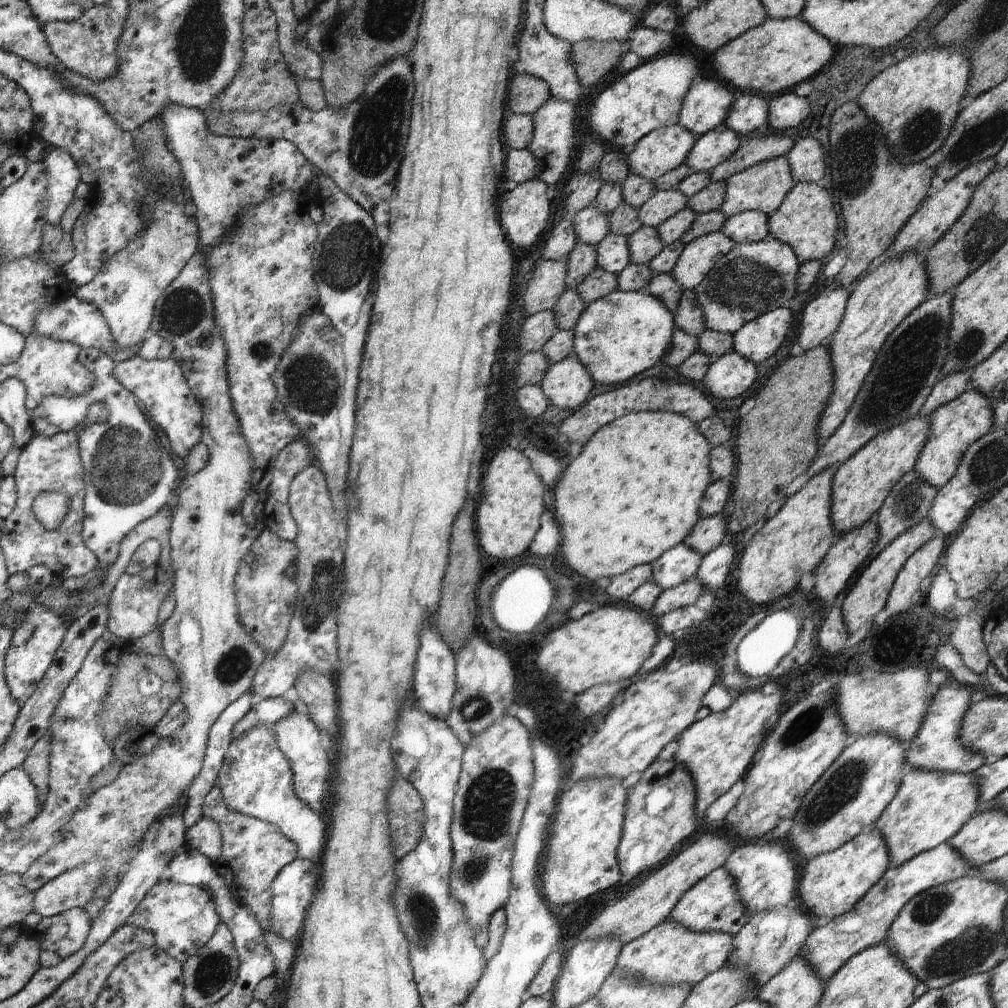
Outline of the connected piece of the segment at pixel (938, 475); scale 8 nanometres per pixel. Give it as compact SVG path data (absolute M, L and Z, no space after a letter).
M968 389L956 400L939 406L929 417L930 432L913 470L934 488L942 488L958 470L966 449L991 431L993 410L986 398Z

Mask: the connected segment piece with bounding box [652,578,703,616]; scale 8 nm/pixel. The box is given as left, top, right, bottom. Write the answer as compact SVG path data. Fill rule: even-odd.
M696 578L690 579L674 588L663 590L652 606L652 612L656 616L662 616L673 610L694 605L700 594L703 594L702 585Z

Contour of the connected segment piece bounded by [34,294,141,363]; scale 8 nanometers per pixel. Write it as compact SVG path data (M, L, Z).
M72 294L64 301L58 304L45 305L39 313L34 324L35 331L42 336L52 337L56 340L70 341L77 344L80 348L96 347L108 355L115 363L123 363L125 360L132 357L138 357L138 352L141 349L140 345L134 345L130 348L124 348L116 342L113 338L109 324L106 322L104 316L94 306L76 298Z

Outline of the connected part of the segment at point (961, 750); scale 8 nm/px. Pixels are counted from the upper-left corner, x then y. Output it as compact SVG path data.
M941 685L928 705L916 736L907 744L905 752L906 768L924 769L932 772L970 774L973 770L986 764L990 759L965 749L957 738L964 715L970 706L974 691L964 685Z

